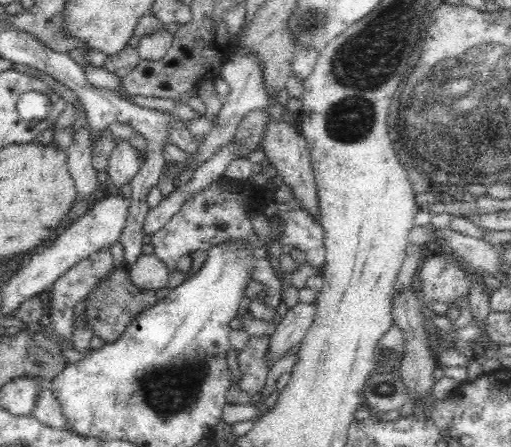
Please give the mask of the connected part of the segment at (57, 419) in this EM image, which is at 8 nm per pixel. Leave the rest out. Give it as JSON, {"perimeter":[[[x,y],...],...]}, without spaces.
{"perimeter":[[[44,382],[41,385],[39,395],[37,395],[37,404],[31,415],[36,417],[40,423],[50,426],[52,429],[70,431],[70,426],[67,424],[67,418],[64,417],[61,404],[59,404],[49,388],[49,382]]]}

